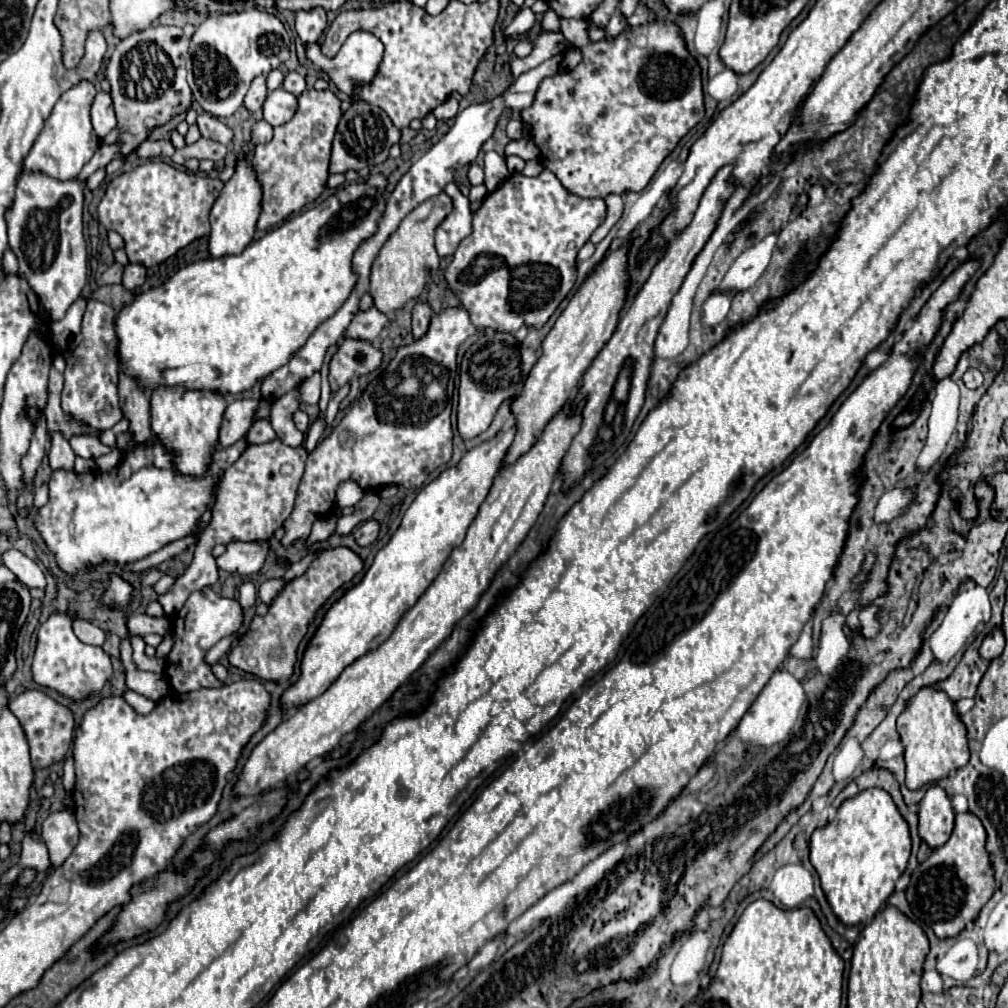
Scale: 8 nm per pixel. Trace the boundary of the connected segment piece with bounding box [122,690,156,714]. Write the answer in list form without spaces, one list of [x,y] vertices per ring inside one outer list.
[[[124,692],[124,696],[122,696],[136,712],[140,712],[140,714],[150,714],[152,712],[152,708],[156,706],[156,702],[152,702],[152,700],[148,700],[148,698],[144,698],[144,696],[140,696],[140,694],[136,694],[136,692]]]

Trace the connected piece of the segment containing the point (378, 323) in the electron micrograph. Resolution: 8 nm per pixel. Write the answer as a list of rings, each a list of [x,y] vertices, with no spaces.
[[[374,306],[366,312],[358,312],[350,326],[346,328],[342,338],[354,338],[354,340],[366,340],[372,342],[374,338],[380,336],[380,332],[388,326],[386,314],[378,312]]]

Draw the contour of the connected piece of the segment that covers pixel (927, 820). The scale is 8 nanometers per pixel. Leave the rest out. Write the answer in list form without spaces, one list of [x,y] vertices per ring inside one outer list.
[[[936,784],[928,788],[926,796],[920,802],[918,816],[920,816],[918,832],[930,848],[938,848],[950,838],[950,832],[954,830],[956,812],[944,788]]]

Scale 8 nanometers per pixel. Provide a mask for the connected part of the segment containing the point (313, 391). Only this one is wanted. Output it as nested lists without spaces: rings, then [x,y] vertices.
[[[314,372],[300,388],[302,400],[320,400],[320,372]]]

